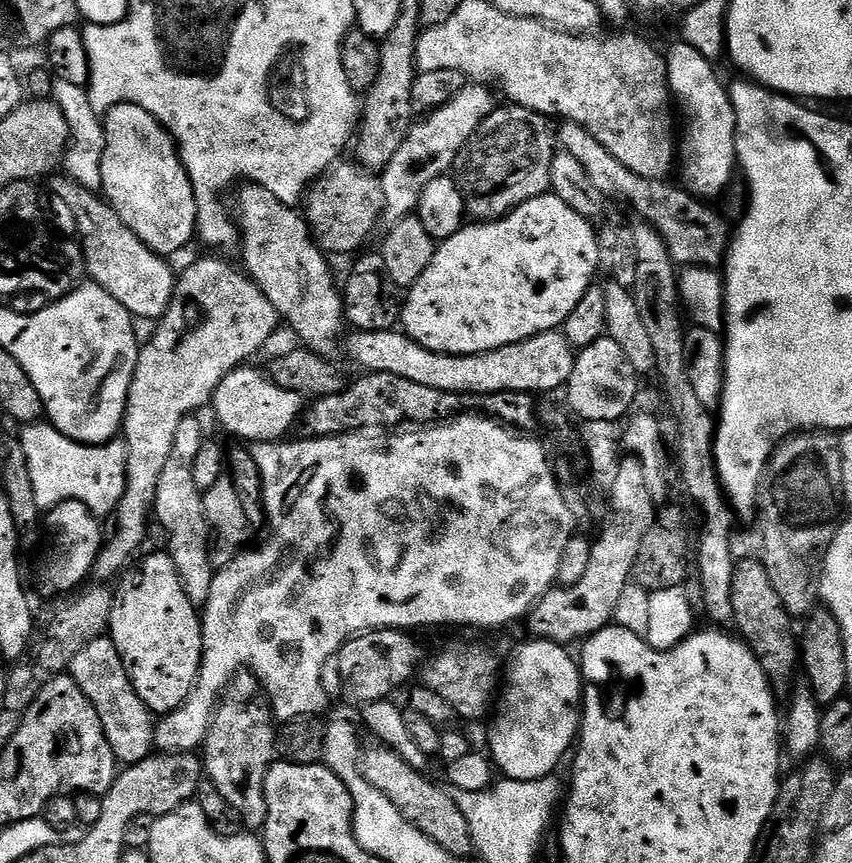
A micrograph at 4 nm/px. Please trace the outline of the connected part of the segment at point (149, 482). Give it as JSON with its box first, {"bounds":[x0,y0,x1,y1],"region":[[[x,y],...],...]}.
{"bounds":[94,258,280,582],"region":[[[204,258],[202,260],[198,260],[194,263],[192,263],[184,272],[183,274],[180,274],[177,277],[177,283],[176,288],[174,292],[172,293],[171,298],[171,304],[168,307],[167,311],[164,312],[164,315],[160,317],[160,319],[157,321],[158,326],[156,332],[154,332],[154,336],[152,336],[152,340],[148,342],[148,344],[141,347],[141,350],[139,352],[139,358],[138,362],[135,364],[135,370],[134,370],[134,378],[131,380],[131,386],[130,386],[130,394],[128,395],[128,405],[126,406],[126,410],[124,411],[124,426],[122,429],[122,439],[124,442],[124,445],[126,446],[126,450],[128,451],[128,457],[126,458],[126,486],[124,487],[124,493],[122,494],[122,502],[118,507],[116,508],[116,511],[114,513],[114,521],[116,520],[116,533],[113,534],[112,537],[110,535],[103,541],[103,548],[101,549],[100,553],[97,555],[96,562],[95,562],[95,569],[94,569],[94,576],[97,577],[100,580],[100,582],[110,582],[108,580],[113,580],[116,577],[119,577],[121,575],[122,570],[127,569],[129,567],[130,561],[137,555],[135,554],[136,551],[139,550],[140,547],[144,544],[144,539],[148,536],[148,520],[150,524],[150,517],[153,515],[154,512],[154,505],[156,503],[156,495],[158,494],[158,478],[162,478],[162,466],[166,466],[166,458],[170,458],[170,450],[174,450],[174,434],[178,434],[178,425],[179,423],[183,422],[184,419],[187,418],[187,416],[199,413],[199,408],[205,408],[207,409],[209,405],[211,405],[212,402],[212,394],[216,392],[218,386],[221,384],[222,378],[226,376],[226,374],[232,372],[234,369],[238,367],[243,367],[250,359],[272,336],[272,334],[275,332],[277,326],[280,326],[280,319],[277,314],[277,312],[274,310],[272,305],[269,302],[269,299],[266,298],[264,294],[262,294],[261,290],[255,283],[253,283],[250,276],[248,276],[247,273],[244,273],[239,267],[234,268],[230,263],[220,260],[218,258]]]}

